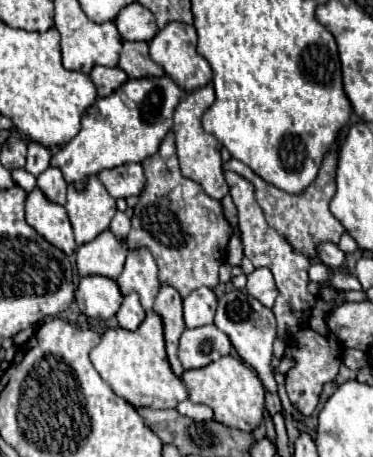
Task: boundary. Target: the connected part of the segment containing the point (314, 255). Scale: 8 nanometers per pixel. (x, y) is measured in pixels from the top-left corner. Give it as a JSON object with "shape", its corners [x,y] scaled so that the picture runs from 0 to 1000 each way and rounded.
{"shape":[[[906,304],[890,313],[890,322],[879,326],[874,344],[863,348],[863,361],[853,370],[853,383],[847,392],[799,427],[783,427],[783,422],[767,422],[735,405],[724,405],[718,396],[708,396],[697,383],[686,383],[665,361],[654,361],[649,352],[638,348],[617,348],[601,357],[601,374],[633,374],[638,383],[670,392],[681,400],[681,414],[686,414],[686,440],[697,444],[702,462],[708,462],[708,475],[713,475],[713,488],[751,514],[761,519],[783,545],[826,567],[853,567],[853,536],[858,532],[895,532],[906,536],[912,532],[912,519],[928,510],[922,492],[885,466],[879,449],[885,449],[885,435],[895,431],[895,418],[901,418],[901,400],[895,400],[895,374],[901,374],[901,352],[906,352]]]}

